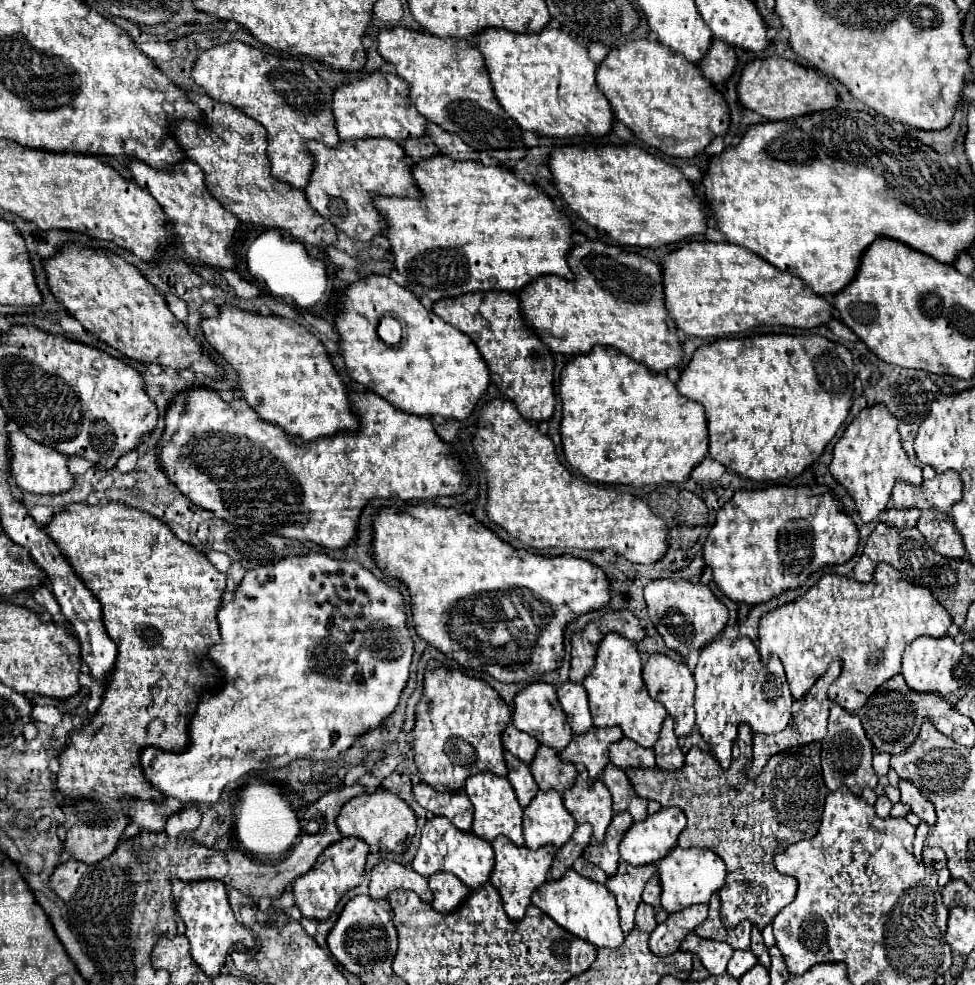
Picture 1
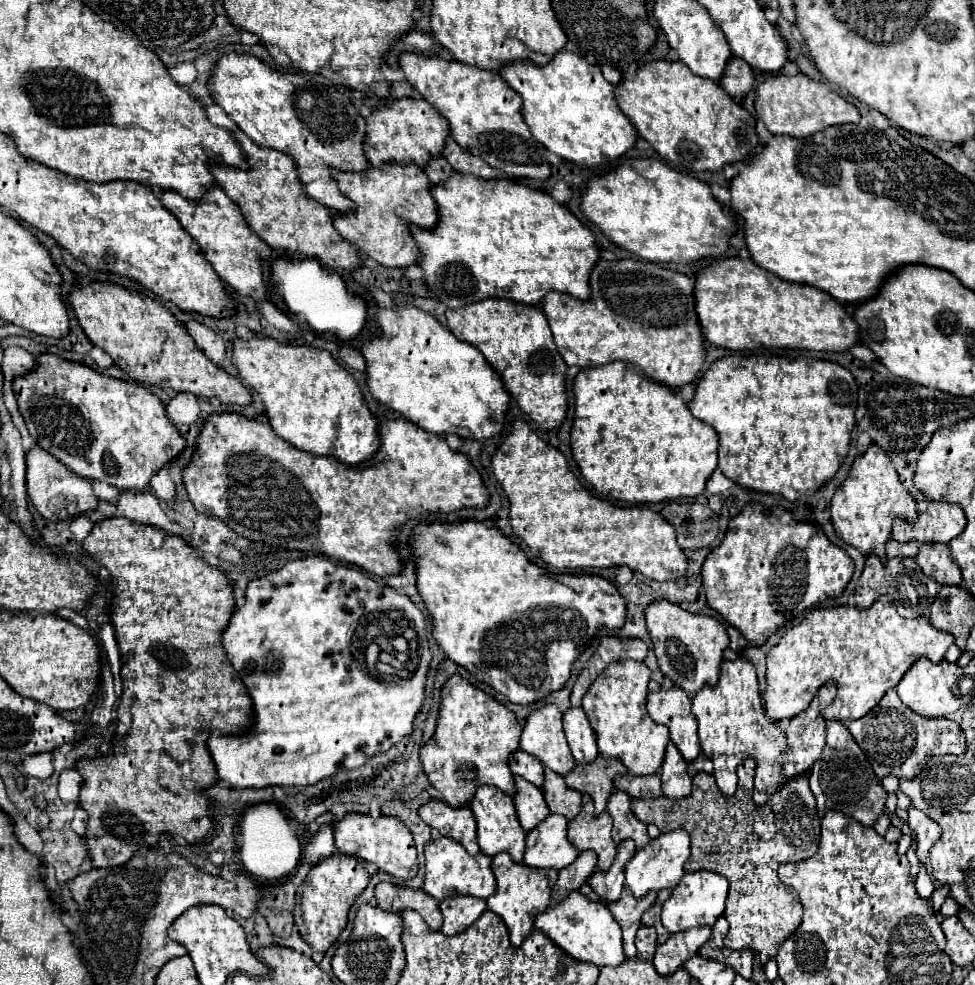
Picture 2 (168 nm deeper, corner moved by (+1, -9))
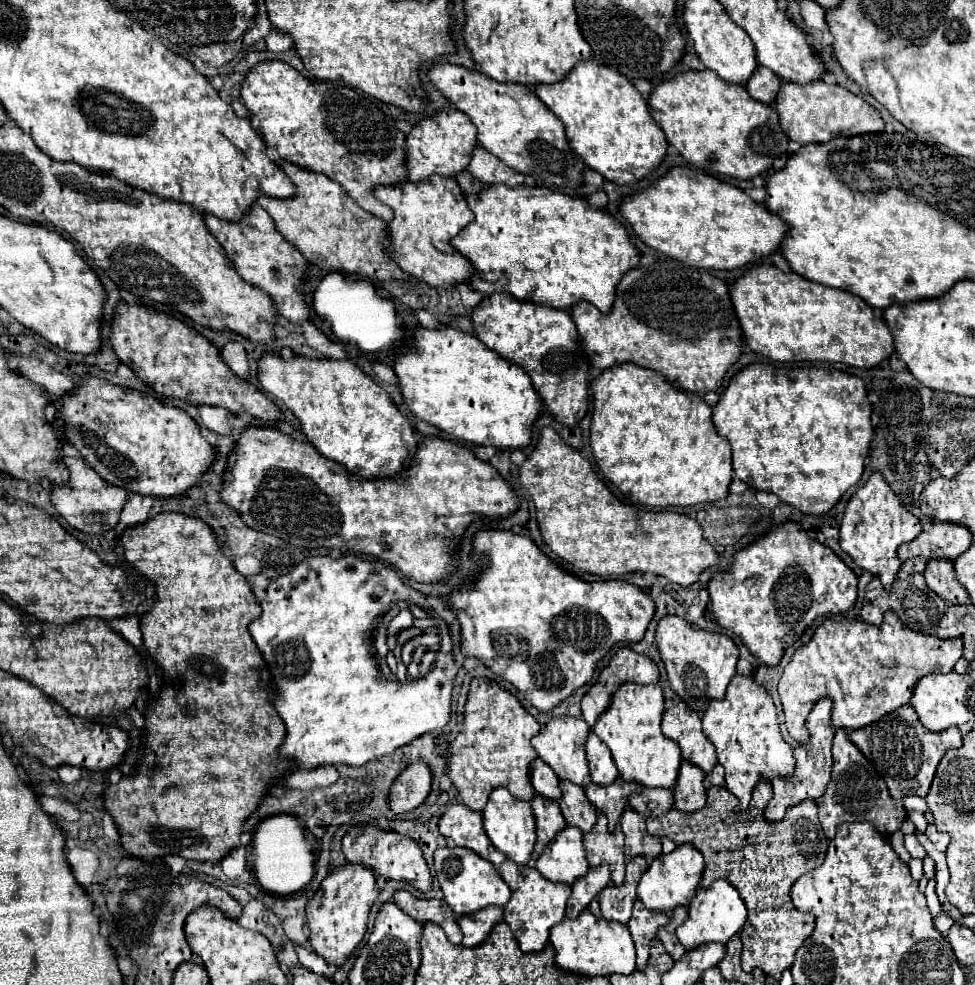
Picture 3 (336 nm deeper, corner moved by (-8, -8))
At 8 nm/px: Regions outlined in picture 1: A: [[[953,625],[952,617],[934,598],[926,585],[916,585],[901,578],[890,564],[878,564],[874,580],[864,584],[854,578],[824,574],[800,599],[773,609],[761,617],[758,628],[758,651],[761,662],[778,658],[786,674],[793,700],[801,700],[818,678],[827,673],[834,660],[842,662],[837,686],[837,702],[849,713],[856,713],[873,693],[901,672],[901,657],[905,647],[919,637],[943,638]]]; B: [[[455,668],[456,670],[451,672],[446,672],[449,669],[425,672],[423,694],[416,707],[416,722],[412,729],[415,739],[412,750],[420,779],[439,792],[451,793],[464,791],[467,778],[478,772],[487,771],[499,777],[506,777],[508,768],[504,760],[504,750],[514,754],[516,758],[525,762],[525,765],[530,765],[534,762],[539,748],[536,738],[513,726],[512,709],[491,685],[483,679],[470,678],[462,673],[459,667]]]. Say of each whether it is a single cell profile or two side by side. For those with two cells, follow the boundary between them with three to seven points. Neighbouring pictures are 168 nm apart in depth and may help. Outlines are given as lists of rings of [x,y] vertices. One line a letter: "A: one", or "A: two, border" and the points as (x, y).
A: one
B: two, border (511, 723), (504, 728), (501, 734), (501, 743), (504, 749)

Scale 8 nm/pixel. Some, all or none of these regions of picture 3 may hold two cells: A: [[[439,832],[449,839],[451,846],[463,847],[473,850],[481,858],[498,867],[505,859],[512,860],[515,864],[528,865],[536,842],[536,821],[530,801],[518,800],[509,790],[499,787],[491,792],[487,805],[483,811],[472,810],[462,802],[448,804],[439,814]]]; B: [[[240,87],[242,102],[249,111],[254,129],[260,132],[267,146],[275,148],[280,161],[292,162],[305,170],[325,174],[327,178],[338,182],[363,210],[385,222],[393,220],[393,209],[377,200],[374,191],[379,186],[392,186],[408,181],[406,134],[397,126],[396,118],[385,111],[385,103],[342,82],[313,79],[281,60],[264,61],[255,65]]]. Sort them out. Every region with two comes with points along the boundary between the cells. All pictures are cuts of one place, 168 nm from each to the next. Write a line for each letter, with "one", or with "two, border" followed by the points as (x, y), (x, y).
A: two, border (482, 811), (483, 828), (488, 839), (506, 858)
B: one

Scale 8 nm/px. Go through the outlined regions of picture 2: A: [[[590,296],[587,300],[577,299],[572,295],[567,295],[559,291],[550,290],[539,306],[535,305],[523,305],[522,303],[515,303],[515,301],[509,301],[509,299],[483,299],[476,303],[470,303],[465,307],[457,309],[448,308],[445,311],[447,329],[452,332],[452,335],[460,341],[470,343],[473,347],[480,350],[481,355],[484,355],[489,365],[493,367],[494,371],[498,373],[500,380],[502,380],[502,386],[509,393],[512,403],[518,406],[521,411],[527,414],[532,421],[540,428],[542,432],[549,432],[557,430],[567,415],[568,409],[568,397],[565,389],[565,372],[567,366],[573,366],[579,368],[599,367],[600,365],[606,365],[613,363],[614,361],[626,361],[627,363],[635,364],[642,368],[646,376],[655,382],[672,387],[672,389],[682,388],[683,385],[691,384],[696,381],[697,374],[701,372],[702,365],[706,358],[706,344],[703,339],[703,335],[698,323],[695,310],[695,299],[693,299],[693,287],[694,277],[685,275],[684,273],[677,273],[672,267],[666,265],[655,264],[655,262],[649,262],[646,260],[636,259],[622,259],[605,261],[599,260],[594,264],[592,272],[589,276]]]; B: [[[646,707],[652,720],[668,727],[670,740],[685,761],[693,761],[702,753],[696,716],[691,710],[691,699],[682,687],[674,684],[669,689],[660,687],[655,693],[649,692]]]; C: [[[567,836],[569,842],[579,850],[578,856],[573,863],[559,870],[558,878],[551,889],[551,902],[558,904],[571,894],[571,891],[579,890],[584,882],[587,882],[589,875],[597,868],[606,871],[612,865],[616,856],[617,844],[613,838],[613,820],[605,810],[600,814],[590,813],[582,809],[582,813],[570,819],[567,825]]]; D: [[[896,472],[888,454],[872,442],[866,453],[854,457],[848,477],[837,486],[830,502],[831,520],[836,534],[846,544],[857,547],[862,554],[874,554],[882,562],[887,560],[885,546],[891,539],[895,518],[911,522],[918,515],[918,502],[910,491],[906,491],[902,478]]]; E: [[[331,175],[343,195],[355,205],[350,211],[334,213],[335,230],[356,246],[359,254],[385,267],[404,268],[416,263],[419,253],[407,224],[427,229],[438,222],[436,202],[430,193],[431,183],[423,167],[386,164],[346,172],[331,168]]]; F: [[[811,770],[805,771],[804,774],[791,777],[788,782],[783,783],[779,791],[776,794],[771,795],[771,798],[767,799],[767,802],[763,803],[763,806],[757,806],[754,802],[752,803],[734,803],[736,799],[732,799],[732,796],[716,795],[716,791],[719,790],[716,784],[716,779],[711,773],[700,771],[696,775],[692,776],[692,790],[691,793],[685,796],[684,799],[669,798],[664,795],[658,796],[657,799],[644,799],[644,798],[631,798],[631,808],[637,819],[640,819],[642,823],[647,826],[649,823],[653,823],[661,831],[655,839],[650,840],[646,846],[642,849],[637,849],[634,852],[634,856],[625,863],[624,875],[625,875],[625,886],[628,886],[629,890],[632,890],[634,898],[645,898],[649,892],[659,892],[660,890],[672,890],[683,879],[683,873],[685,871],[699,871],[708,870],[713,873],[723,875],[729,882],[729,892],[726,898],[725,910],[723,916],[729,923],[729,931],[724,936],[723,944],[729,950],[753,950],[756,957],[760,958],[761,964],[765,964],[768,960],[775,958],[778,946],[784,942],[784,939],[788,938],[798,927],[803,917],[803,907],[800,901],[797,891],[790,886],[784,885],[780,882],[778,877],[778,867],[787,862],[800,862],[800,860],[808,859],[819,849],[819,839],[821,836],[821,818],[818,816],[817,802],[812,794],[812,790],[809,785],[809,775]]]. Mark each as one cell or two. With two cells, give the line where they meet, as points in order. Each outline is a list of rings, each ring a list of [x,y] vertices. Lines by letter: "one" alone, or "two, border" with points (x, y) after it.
A: two, border (540, 306), (541, 312), (547, 320), (558, 354), (566, 366)
B: one
C: two, border (579, 851), (591, 849), (596, 855), (597, 867)
D: one
E: one
F: two, border (661, 833), (681, 827), (689, 835), (690, 854), (684, 864), (685, 870)

